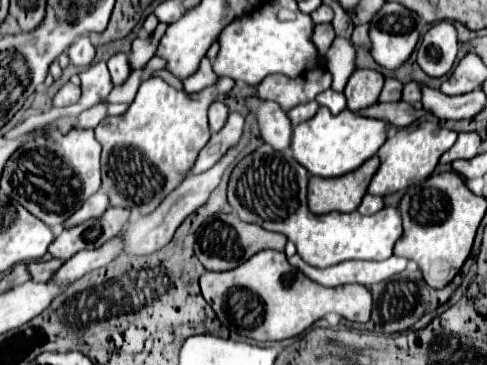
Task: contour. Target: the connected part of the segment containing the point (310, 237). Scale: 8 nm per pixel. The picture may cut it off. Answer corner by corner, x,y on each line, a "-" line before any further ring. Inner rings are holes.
261,145
233,169
227,191
229,205
243,221
287,235
303,261
313,267
331,267
347,259
383,261
393,255
393,245
403,233
397,207
383,207
371,217
363,217
357,211
315,215
307,207
307,181
307,169
291,157
289,149
275,151
269,145

